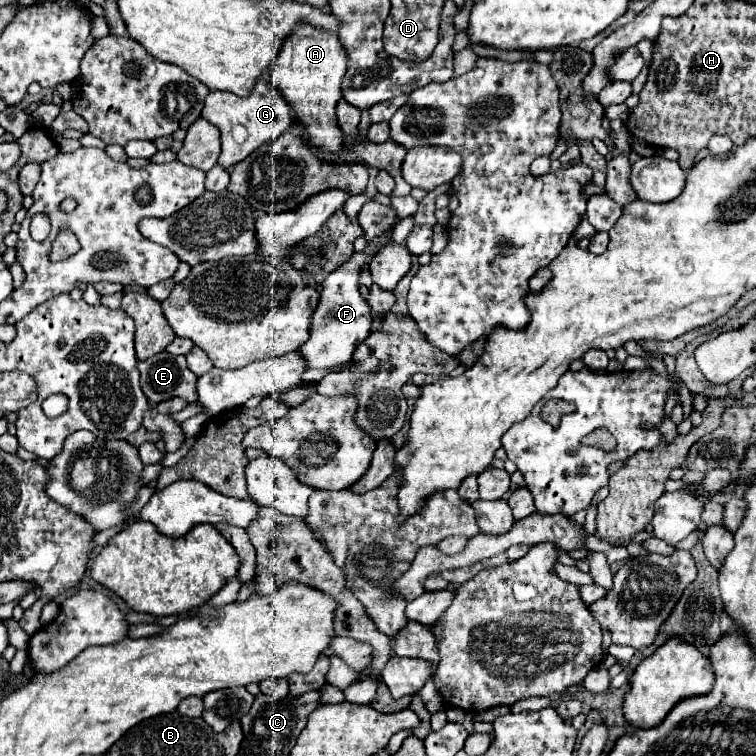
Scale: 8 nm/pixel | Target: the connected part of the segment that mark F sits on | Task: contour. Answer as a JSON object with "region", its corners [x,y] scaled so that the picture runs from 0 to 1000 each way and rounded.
{"region":[[[511,307],[508,312],[492,315],[489,323],[479,333],[468,333],[463,339],[463,347],[455,347],[447,352],[447,357],[437,360],[426,376],[423,386],[423,402],[415,413],[413,431],[410,431],[410,447],[397,460],[397,468],[405,474],[410,487],[437,487],[455,481],[466,476],[471,458],[484,450],[484,444],[492,439],[492,415],[484,397],[476,392],[476,362],[479,354],[519,317],[519,307]]]}

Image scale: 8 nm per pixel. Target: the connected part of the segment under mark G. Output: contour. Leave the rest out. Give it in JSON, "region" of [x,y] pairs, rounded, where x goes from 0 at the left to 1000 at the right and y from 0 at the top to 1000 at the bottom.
{"region":[[[354,95],[341,103],[333,122],[323,130],[304,124],[304,122],[291,122],[291,119],[278,122],[272,135],[270,135],[267,153],[291,169],[294,204],[288,209],[288,217],[296,222],[315,217],[317,212],[331,206],[344,190],[349,190],[357,183],[365,183],[368,177],[378,175],[386,164],[384,138],[378,135],[378,130],[373,130],[373,124],[368,124],[368,119],[362,119],[362,114],[357,114],[357,98]]]}

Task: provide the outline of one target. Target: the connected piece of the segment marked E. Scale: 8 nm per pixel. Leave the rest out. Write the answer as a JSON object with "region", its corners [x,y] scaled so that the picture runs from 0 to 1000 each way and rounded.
{"region":[[[222,466],[204,468],[201,474],[183,479],[188,495],[185,511],[198,534],[225,529],[230,524],[243,526],[246,532],[259,532],[259,503],[262,497],[246,484],[243,471],[230,471]]]}

